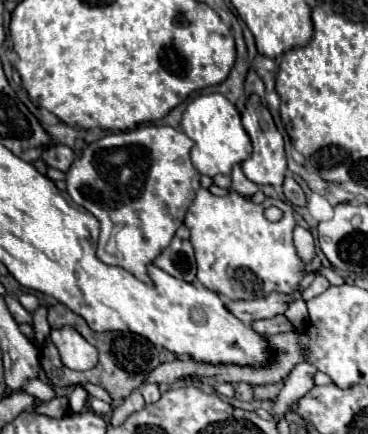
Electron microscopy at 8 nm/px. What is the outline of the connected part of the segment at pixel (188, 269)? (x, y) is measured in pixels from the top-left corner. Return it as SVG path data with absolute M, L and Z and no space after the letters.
M176 236L172 244L156 258L156 266L174 278L180 278L184 282L196 282L196 258L188 240Z

